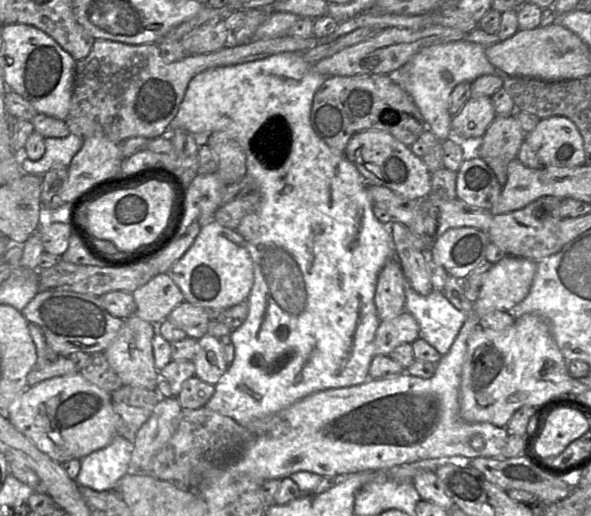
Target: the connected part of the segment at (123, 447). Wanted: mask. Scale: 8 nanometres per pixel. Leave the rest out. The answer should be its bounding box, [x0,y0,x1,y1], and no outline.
[76,435,134,492]

